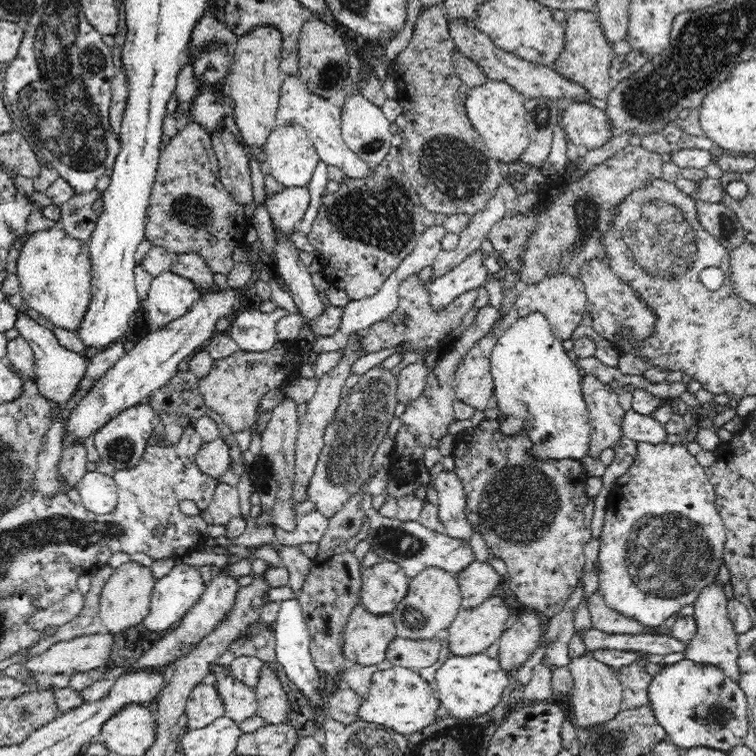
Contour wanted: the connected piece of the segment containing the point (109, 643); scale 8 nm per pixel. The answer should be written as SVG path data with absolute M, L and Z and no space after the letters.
M109 632L62 640L52 644L41 656L31 658L23 669L32 674L64 673L71 676L78 672L88 673L110 660L115 644L115 636Z

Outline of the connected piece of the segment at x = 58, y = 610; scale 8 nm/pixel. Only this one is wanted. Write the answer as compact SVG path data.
M76 588L56 604L48 605L46 609L38 609L32 618L31 624L35 630L41 631L48 626L63 626L77 618L85 604L85 594Z

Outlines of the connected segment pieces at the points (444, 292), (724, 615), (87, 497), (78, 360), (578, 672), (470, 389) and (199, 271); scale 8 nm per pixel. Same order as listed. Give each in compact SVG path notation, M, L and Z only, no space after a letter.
M478 250L474 256L458 264L449 274L428 285L430 306L440 312L452 304L464 292L484 287L490 277L484 269L484 258Z
M715 582L708 584L700 592L701 596L695 603L696 615L693 617L698 624L696 637L688 642L686 652L688 659L698 664L713 665L720 668L732 681L742 681L741 669L739 666L739 643L738 634L734 631L732 621L729 618L727 600L720 585Z
M87 472L76 484L84 508L92 514L108 514L118 504L116 481L106 472Z
M25 307L16 313L14 326L14 334L18 334L26 342L29 342L34 351L35 372L38 375L38 387L40 387L42 395L52 399L58 405L64 403L79 385L79 380L86 370L89 356L82 357L61 347L52 333L52 328L49 325L39 324L38 320L30 317L28 309L25 310Z
M587 654L574 658L570 662L570 669L575 681L571 705L574 706L574 722L578 727L586 730L586 728L602 726L614 720L618 712L622 712L623 687L616 676L616 670L612 670Z
M492 330L481 338L468 350L454 374L457 398L476 410L484 411L493 404L495 384L490 356L498 337L498 332Z
M198 253L181 254L175 256L170 271L177 276L191 280L201 291L215 288L213 273L210 271L205 258Z

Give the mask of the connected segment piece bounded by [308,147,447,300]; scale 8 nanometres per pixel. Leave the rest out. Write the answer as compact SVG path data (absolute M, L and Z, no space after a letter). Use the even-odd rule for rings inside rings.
M392 147L386 159L374 166L374 170L374 175L362 180L345 177L338 192L324 195L308 237L309 242L319 252L324 278L333 288L344 290L349 300L362 300L376 294L386 278L393 274L414 250L422 232L431 226L442 225L447 218L447 215L442 213L430 213L420 203L413 184L405 175L399 148Z

